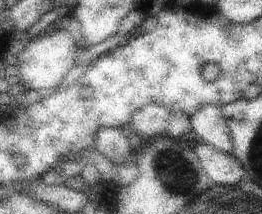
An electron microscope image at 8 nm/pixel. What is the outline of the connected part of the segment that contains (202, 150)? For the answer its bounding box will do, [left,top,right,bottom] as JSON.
[194,141,246,187]

